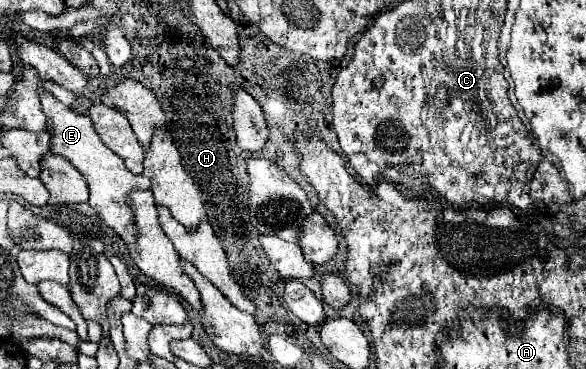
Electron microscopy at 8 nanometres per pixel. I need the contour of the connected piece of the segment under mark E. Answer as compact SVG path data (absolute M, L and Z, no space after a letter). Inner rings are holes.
M40 88L40 106L42 106L42 112L48 118L46 120L48 122L46 132L50 134L50 152L64 156L86 178L88 188L90 188L88 204L100 214L100 218L126 244L136 242L136 228L132 226L132 214L130 214L128 204L126 204L126 194L128 194L128 190L134 190L134 188L150 188L150 180L144 174L134 176L124 166L124 160L102 144L102 140L98 138L98 134L96 134L96 130L94 130L88 116L82 116L76 110L64 106L58 98L54 98L44 88Z

